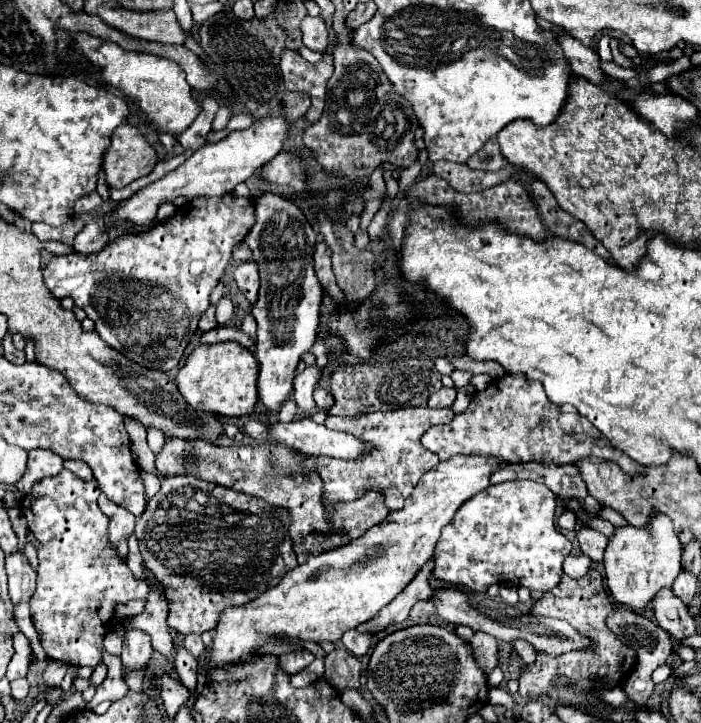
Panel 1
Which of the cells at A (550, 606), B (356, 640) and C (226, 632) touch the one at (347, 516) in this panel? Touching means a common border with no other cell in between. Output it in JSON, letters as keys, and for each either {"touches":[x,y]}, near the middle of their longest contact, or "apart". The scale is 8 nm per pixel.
{"A":"apart","B":"apart","C":{"touches":[372,527]}}

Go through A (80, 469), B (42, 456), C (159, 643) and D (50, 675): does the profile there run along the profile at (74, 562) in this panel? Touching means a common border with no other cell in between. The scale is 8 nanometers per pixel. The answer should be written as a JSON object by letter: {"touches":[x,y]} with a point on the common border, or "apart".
{"A":{"touches":[77,475]},"B":{"touches":[41,479]},"C":{"touches":[149,590]},"D":{"touches":[59,660]}}

